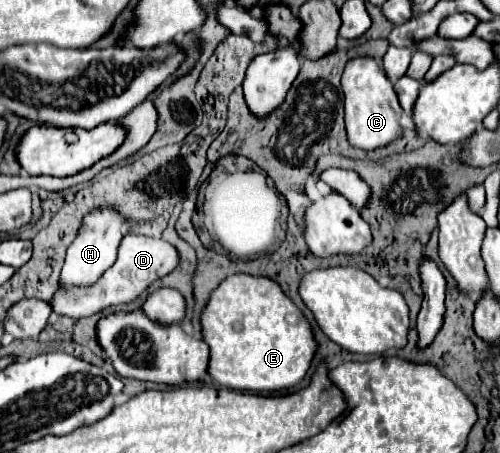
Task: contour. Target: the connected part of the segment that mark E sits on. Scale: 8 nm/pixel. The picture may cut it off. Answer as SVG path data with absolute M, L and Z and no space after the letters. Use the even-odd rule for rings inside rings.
M246 273L228 275L216 291L212 291L202 315L202 339L210 347L210 361L208 361L208 377L222 387L242 389L242 391L256 391L256 393L270 393L280 389L290 389L302 381L306 371L310 369L310 361L316 351L316 341L312 329L306 319L302 319L300 309L282 293L280 285L266 277L254 277ZM288 317L296 317L296 323L290 323Z

